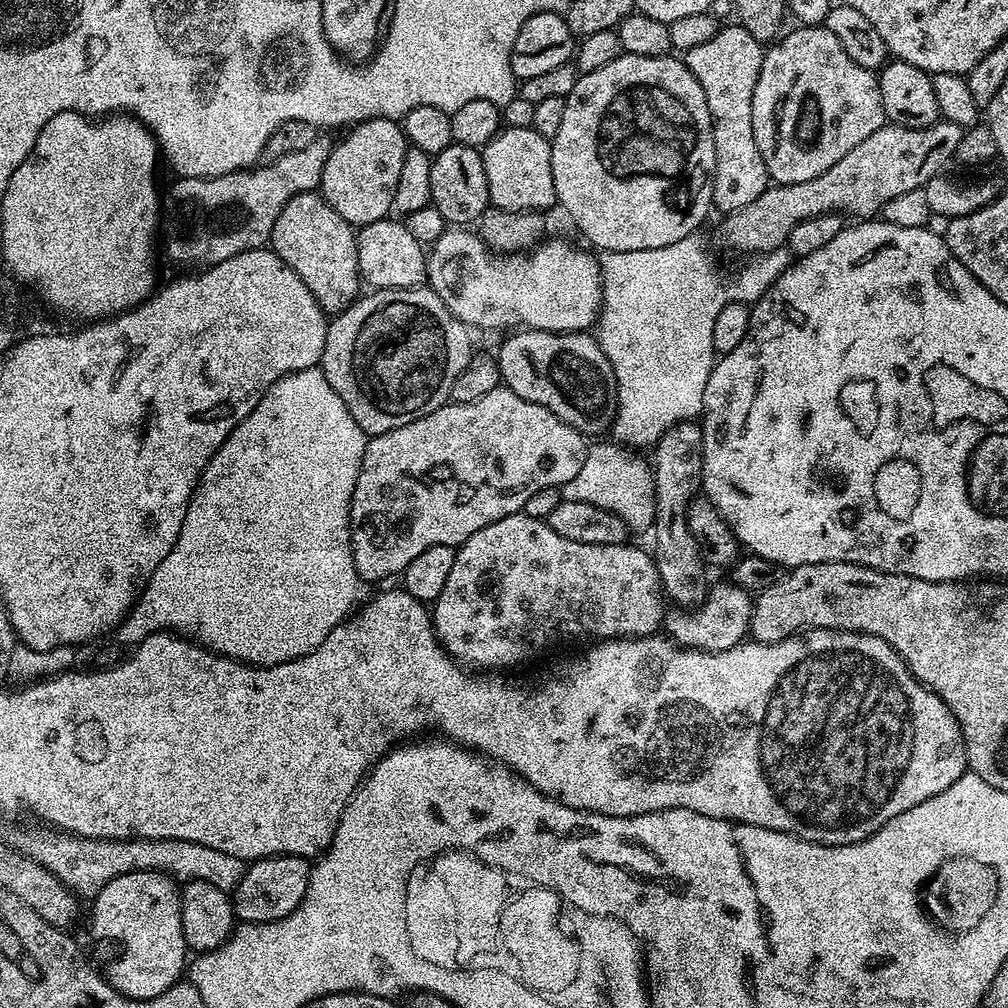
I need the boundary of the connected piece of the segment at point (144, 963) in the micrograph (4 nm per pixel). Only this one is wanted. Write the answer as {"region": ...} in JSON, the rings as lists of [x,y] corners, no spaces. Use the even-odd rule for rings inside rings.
{"region":[[[162,872],[122,874],[122,878],[106,882],[106,886],[102,886],[91,904],[93,934],[100,940],[113,940],[120,947],[120,957],[109,966],[108,972],[106,971],[106,979],[114,990],[139,1000],[158,998],[158,994],[170,990],[170,986],[174,986],[185,975],[190,949],[184,941],[182,930],[180,888],[173,877]]]}

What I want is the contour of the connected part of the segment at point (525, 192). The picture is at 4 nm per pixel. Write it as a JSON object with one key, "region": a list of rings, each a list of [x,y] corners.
{"region":[[[501,127],[496,137],[484,145],[480,157],[486,166],[486,186],[491,207],[515,212],[548,210],[557,203],[552,173],[552,145],[532,128]]]}

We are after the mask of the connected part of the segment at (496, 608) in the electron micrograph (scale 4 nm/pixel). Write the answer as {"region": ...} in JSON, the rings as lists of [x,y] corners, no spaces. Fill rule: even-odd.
{"region":[[[517,514],[502,518],[498,522],[490,522],[490,526],[482,526],[478,534],[470,534],[470,538],[466,538],[466,542],[456,548],[454,567],[450,569],[442,594],[438,594],[438,598],[431,605],[430,615],[436,639],[453,660],[472,670],[504,670],[500,668],[512,668],[515,664],[524,664],[527,660],[534,659],[539,652],[546,651],[551,644],[556,644],[559,640],[584,640],[587,636],[593,636],[591,639],[599,642],[613,638],[651,636],[661,631],[665,611],[666,597],[660,587],[660,575],[656,569],[655,559],[649,553],[647,556],[642,549],[635,548],[632,542],[616,545],[587,545],[584,542],[572,542],[552,530],[547,520],[535,520]]]}

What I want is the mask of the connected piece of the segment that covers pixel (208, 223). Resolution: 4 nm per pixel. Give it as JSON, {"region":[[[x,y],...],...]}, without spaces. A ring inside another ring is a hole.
{"region":[[[318,138],[314,142],[310,142],[310,146],[306,146],[306,150],[296,150],[294,154],[286,154],[286,158],[278,158],[273,164],[261,163],[259,166],[251,168],[240,168],[237,172],[230,174],[222,174],[221,176],[210,176],[208,178],[194,178],[193,176],[185,176],[177,179],[176,185],[172,188],[172,196],[176,199],[176,204],[180,207],[180,233],[172,236],[168,240],[168,256],[172,260],[177,260],[180,264],[200,264],[196,266],[211,266],[218,262],[226,262],[226,258],[234,258],[234,254],[242,254],[249,252],[255,248],[263,248],[272,239],[272,231],[274,230],[274,222],[278,218],[278,214],[282,214],[282,206],[286,206],[286,202],[290,202],[290,198],[294,198],[303,192],[315,192],[320,187],[320,179],[322,178],[322,170],[326,166],[326,158],[330,158],[332,153],[333,141],[331,139],[324,140]]]}

